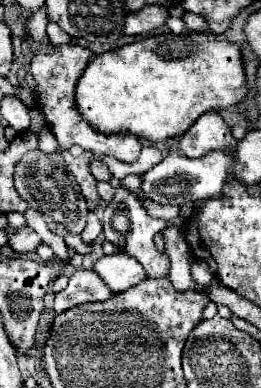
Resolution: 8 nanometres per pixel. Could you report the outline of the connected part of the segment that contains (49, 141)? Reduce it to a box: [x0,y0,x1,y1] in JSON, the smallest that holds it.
[39,127,59,153]

